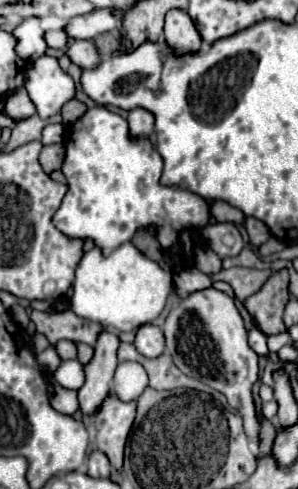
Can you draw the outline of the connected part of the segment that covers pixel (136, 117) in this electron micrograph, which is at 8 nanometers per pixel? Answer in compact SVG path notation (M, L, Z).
M132 109L128 115L132 137L148 137L154 131L154 117L146 109Z

